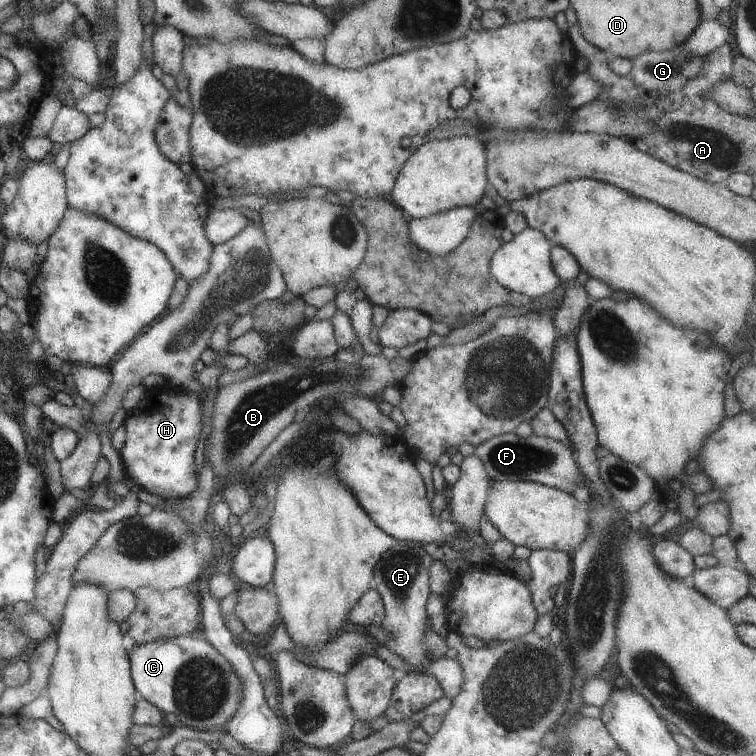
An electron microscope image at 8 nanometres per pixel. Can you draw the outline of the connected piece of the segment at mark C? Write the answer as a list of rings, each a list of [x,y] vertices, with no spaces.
[[[184,635],[140,643],[129,652],[128,662],[136,701],[145,700],[163,714],[174,714],[180,726],[215,732],[233,718],[241,702],[241,680],[207,640]]]

